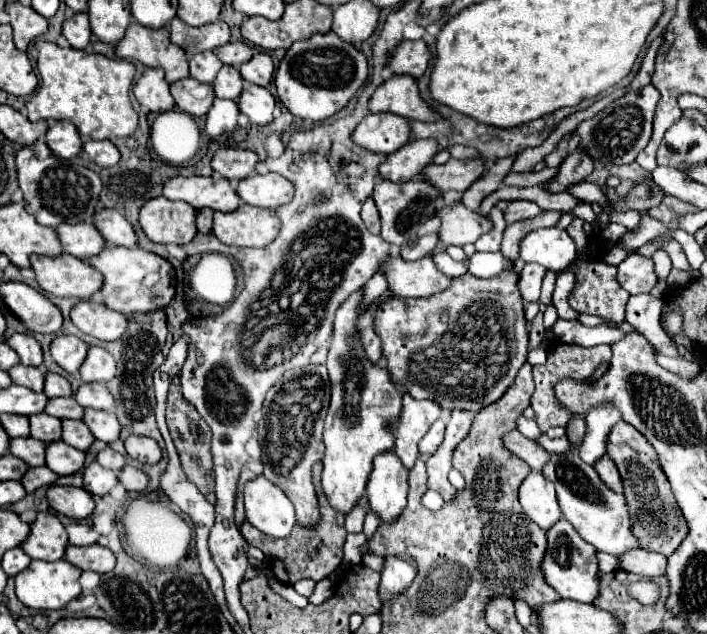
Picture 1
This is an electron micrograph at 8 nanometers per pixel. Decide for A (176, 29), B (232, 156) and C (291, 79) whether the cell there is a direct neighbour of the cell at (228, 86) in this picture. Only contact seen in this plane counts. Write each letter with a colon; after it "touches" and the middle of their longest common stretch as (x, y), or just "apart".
A: apart
B: apart
C: apart

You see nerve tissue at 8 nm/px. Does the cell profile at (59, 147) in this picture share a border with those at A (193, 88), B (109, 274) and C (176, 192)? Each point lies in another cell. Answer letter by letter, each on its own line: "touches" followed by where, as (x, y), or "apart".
A: apart
B: apart
C: apart

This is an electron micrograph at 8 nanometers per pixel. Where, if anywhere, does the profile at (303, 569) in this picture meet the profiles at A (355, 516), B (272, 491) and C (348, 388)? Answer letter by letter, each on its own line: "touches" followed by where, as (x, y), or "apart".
A: touches (344, 525)
B: touches (267, 534)
C: touches (325, 494)

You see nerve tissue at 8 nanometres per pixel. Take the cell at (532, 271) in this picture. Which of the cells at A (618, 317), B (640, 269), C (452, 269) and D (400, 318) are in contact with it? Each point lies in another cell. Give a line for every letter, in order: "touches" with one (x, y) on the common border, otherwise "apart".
A: apart
B: apart
C: apart
D: touches (517, 288)

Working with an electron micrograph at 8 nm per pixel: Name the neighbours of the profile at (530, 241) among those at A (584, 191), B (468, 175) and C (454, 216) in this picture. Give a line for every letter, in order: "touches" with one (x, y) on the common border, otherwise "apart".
A: apart
B: apart
C: apart

